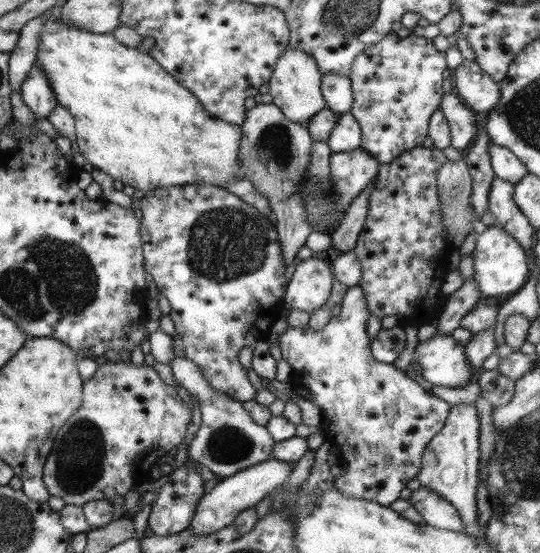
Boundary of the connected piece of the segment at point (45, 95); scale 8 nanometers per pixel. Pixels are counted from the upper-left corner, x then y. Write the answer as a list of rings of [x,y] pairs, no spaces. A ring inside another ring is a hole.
[[[34,65],[26,80],[20,85],[22,102],[28,106],[35,118],[46,118],[56,108],[57,101],[48,85],[44,73]]]

